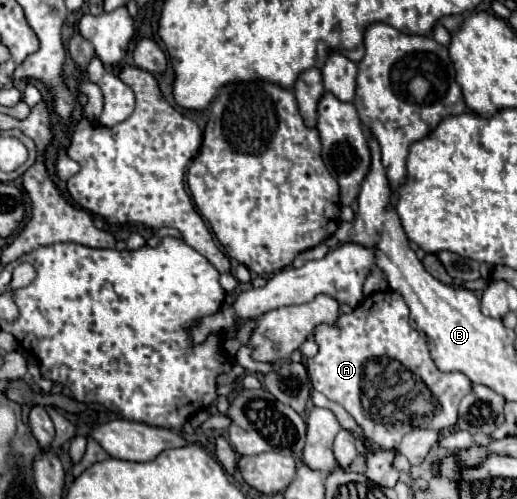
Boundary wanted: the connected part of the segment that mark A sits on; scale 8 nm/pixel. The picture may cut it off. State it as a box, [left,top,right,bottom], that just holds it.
[305,290,473,474]

